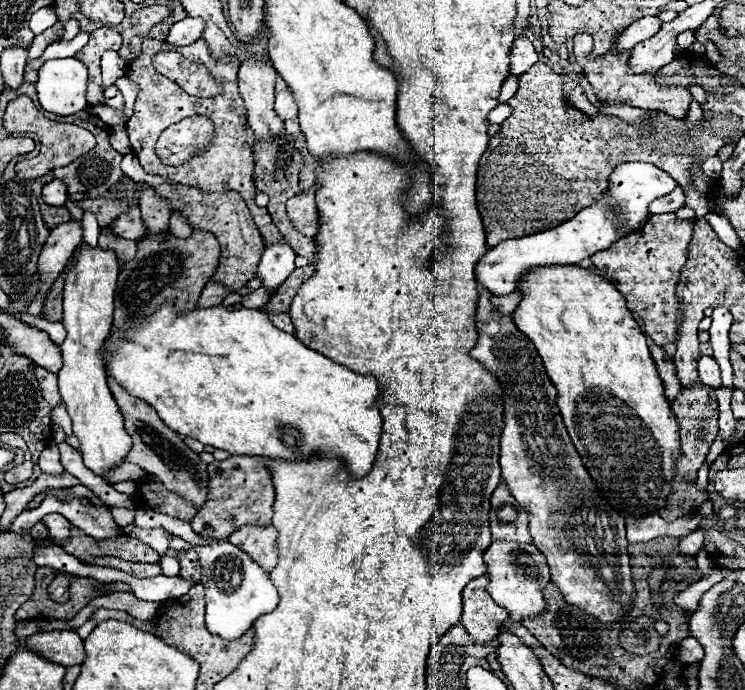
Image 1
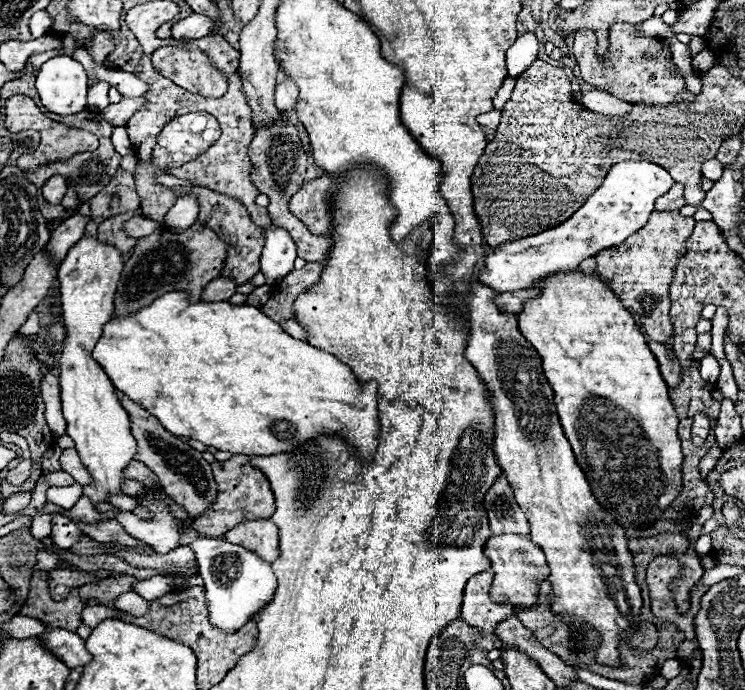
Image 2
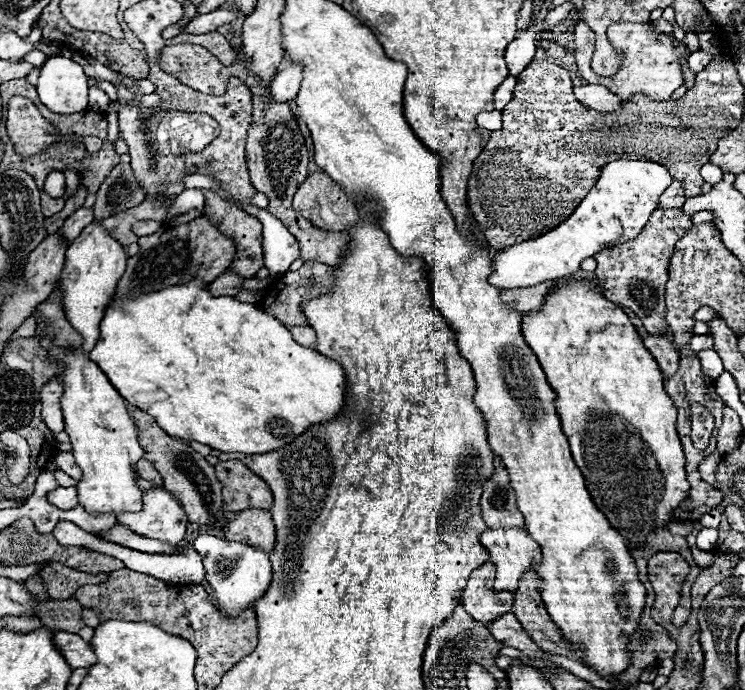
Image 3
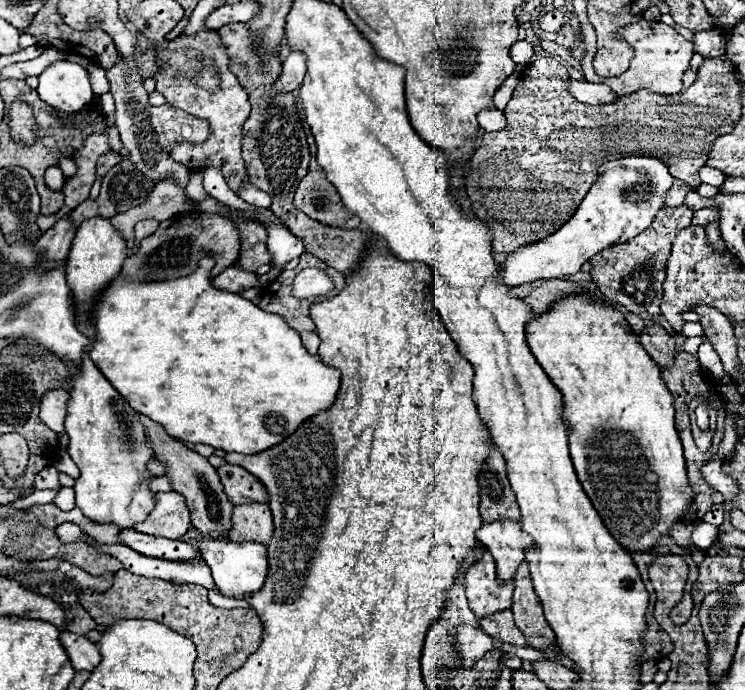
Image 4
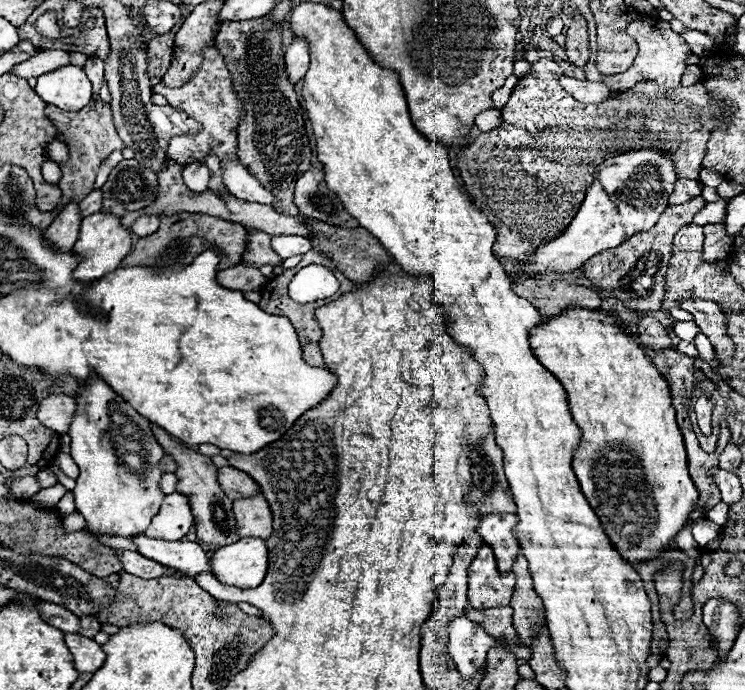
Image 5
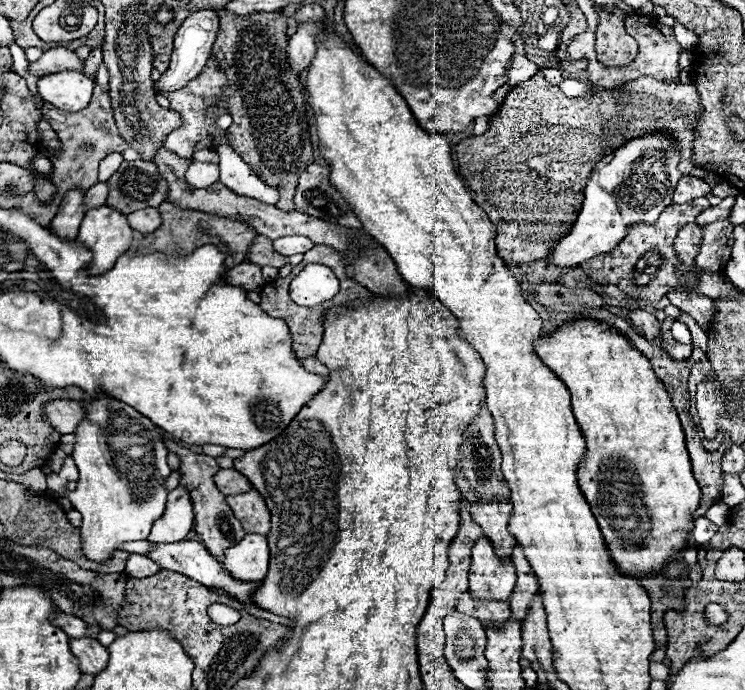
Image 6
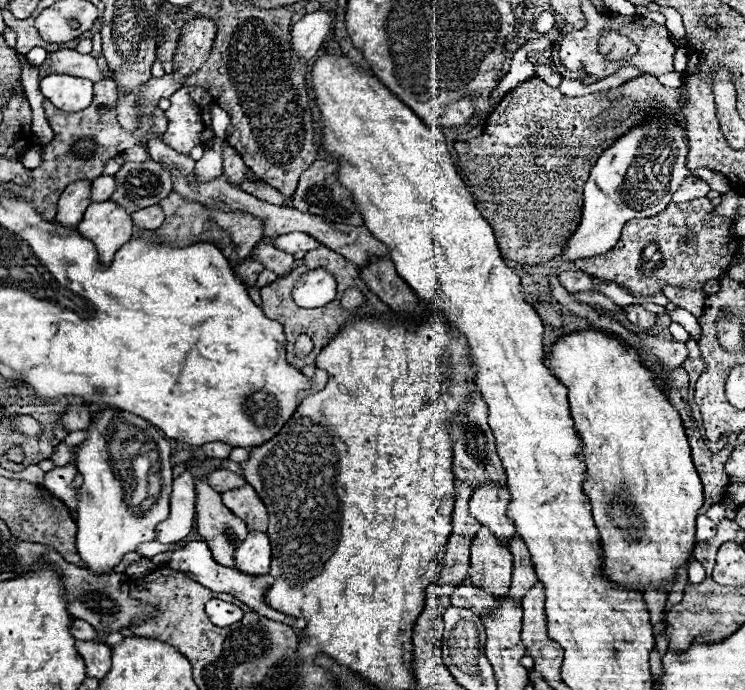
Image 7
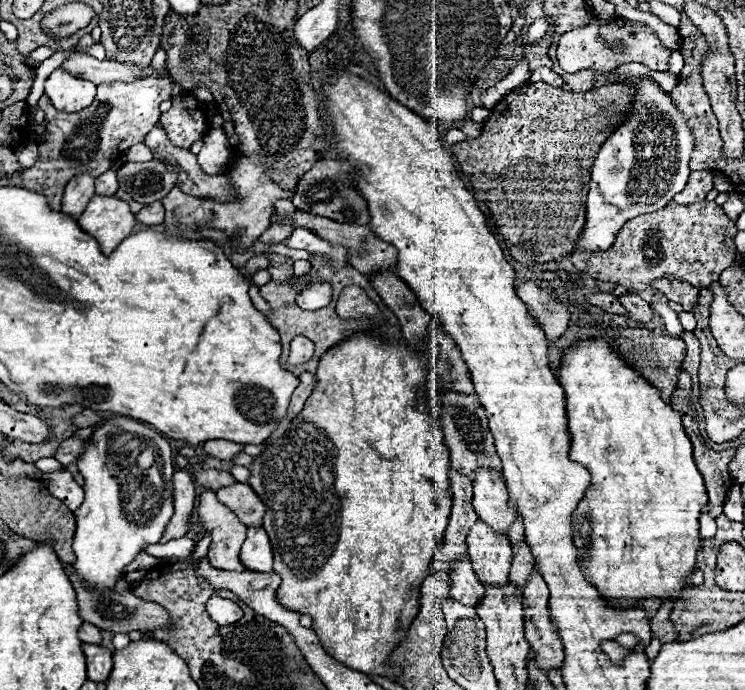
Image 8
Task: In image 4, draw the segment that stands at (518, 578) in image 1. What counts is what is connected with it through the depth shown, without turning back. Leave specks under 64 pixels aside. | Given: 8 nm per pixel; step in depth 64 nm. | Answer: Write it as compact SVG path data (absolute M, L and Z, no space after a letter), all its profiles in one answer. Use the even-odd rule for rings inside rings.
M492 522L476 532L476 538L496 560L498 582L512 582L518 566L524 562L524 550L534 548L534 540L522 532L518 522Z

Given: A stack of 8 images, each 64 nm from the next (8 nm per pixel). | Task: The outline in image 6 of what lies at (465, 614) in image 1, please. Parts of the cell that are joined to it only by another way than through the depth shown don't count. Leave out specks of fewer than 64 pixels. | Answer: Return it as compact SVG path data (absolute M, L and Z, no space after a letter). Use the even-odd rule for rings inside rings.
M482 538L476 542L476 546L472 548L472 566L470 566L470 594L474 596L474 600L498 600L498 602L506 602L510 598L510 592L514 590L516 584L516 570L512 566L512 562L502 562L496 554L492 544Z

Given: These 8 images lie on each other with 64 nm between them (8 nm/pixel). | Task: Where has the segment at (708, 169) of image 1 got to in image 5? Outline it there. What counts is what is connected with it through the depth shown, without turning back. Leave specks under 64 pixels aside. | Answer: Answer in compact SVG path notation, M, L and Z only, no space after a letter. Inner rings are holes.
M702 168L700 170L700 182L704 184L704 186L720 186L722 182L724 182L724 176L722 174L718 174L718 172L714 172L714 170L708 170L708 168Z

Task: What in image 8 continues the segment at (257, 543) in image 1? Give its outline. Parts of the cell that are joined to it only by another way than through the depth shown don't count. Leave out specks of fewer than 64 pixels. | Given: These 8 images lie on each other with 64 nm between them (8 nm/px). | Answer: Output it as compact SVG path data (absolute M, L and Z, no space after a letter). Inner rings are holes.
M232 484L226 488L220 488L216 492L218 500L228 506L246 526L250 524L264 524L264 504L262 500L256 496L256 492L250 488L250 484Z

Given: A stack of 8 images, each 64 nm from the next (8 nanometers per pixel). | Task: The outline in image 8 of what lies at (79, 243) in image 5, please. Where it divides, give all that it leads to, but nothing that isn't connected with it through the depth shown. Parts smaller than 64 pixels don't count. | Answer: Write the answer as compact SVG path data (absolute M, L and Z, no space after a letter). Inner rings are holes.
M94 196L78 218L78 224L86 234L94 236L102 252L110 256L110 252L130 236L136 220L126 202L116 200L114 196Z

